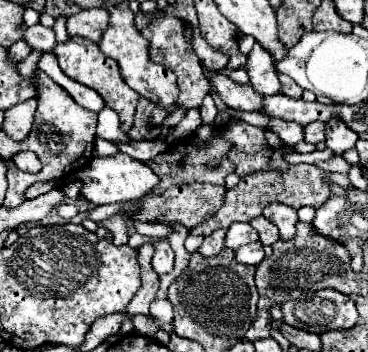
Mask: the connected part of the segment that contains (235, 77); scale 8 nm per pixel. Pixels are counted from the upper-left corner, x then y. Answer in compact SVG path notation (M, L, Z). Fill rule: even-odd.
M222 67L222 69L218 69L218 73L230 77L232 81L236 81L236 83L240 83L240 85L248 83L248 73L246 73L246 69L226 69L226 67Z

